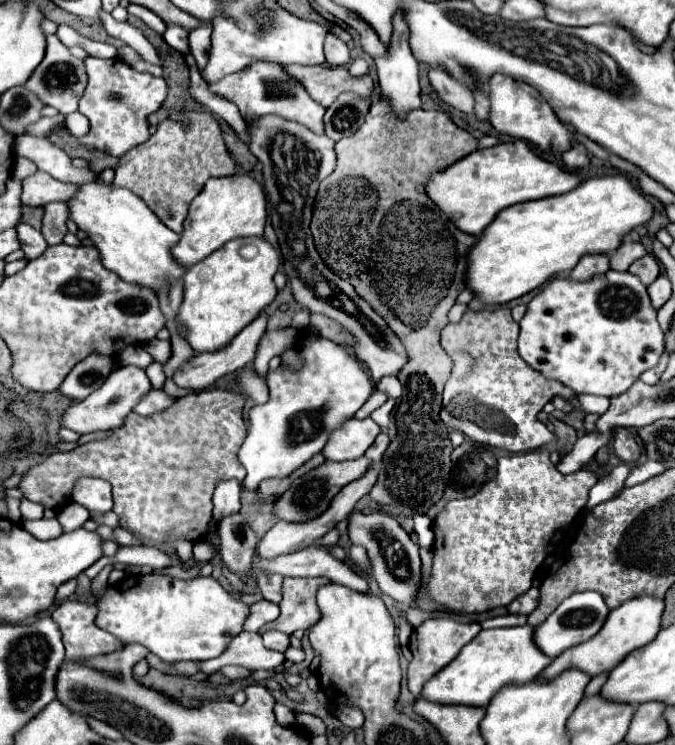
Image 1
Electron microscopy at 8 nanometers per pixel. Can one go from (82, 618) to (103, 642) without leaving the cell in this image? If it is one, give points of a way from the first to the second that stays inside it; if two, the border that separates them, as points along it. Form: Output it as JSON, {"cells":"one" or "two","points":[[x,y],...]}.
{"cells":"one","points":[[84,635]]}

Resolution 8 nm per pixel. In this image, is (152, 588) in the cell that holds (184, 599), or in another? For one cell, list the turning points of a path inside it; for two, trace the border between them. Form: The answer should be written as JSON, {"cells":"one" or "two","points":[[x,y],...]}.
{"cells":"one","points":[[181,601]]}

